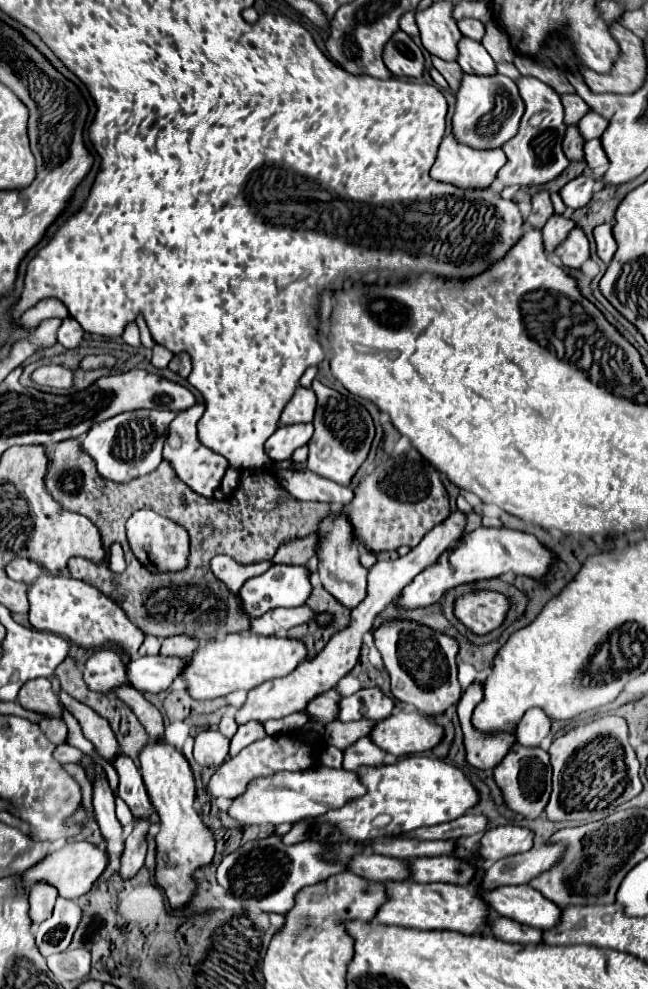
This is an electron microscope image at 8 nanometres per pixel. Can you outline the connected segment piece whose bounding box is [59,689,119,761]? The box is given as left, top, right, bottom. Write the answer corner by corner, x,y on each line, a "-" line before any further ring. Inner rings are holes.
63,689
59,691
59,701
79,721
83,735
95,745
101,759
109,761
111,757
115,757
115,753
119,753
119,743
117,743
107,719
103,719
91,707
83,705
77,699
73,699
71,695
67,695

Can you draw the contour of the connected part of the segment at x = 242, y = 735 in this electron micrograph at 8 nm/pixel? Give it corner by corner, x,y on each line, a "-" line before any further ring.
249,721
245,725
239,725
237,733
231,737
231,757
235,757
243,747
247,747
253,741
263,739
263,737
267,737
267,733
265,733
265,729
263,729
261,723

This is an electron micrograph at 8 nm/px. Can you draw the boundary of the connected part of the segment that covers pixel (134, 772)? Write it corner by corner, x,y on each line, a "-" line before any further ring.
119,753
111,761
111,765
119,775
119,797
127,803
131,813
135,817
147,817
153,823
157,823
149,797
147,797
147,791
145,791
145,785
143,785
143,779
141,779
141,773
135,767
135,763
131,761
131,757

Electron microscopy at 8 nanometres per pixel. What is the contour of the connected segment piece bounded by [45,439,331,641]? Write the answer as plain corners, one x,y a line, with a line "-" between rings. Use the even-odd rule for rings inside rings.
77,439
49,445
47,457
49,469
45,475
45,485
49,493
57,501
61,501
65,509
71,509
91,519
91,523
99,529
107,555
113,541
119,541
127,553
127,571
123,575
113,575
106,561
95,565
85,557
73,557
69,561
71,577
97,587
109,599
117,601
133,625
137,625
145,635
155,635
159,639
187,633
195,639
209,641
221,639
227,633
247,631
249,619
239,609
239,597
227,593
227,587
217,577
213,577
209,569
211,557
229,555
245,565
267,561
277,553
277,545
317,533
319,523
331,513
329,505
309,501
283,501
285,505
279,507
277,499
283,497
283,493
279,493
275,475
267,469
243,471
241,485
235,495
231,495
231,501
207,501
187,489
183,481
175,479
175,473
167,465
167,461
163,461
151,473
151,477
145,475
127,485
115,485
99,477
95,463
91,461
91,457
87,457
87,453
79,449
-
139,509
153,509
155,513
187,529
191,537
191,553
185,569
173,573
151,573
129,551
125,523

